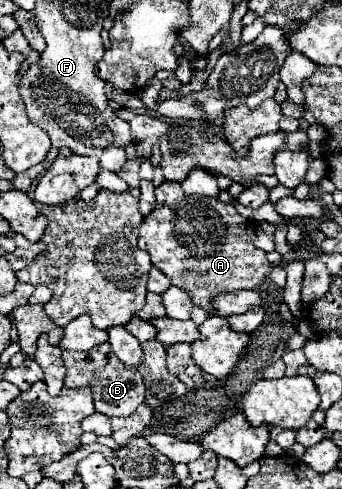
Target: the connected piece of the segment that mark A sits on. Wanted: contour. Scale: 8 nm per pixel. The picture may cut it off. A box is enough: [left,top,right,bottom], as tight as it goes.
[139,180,273,314]

